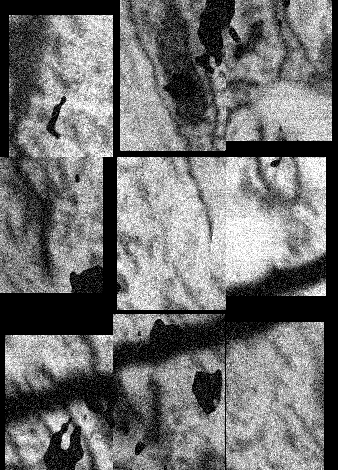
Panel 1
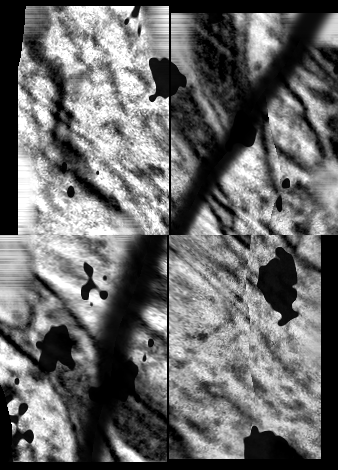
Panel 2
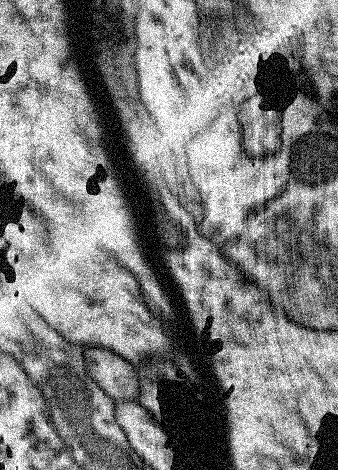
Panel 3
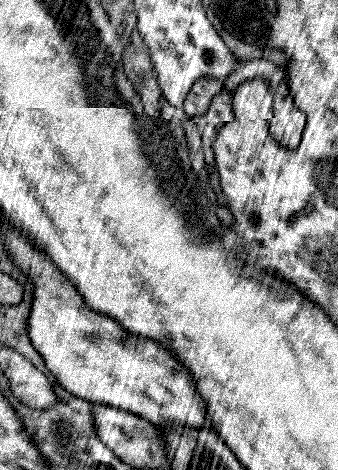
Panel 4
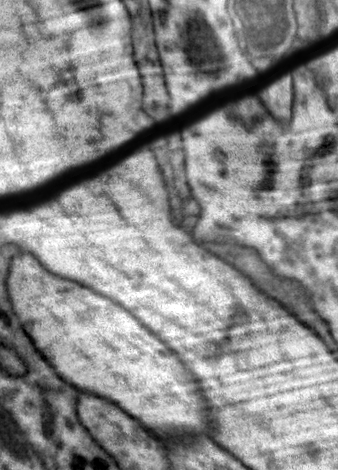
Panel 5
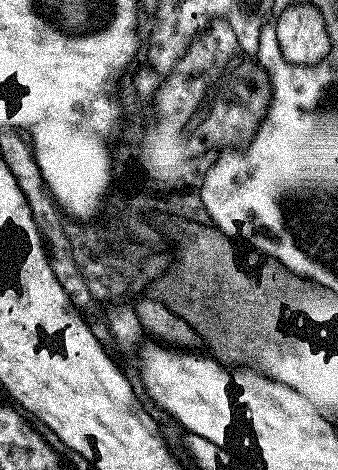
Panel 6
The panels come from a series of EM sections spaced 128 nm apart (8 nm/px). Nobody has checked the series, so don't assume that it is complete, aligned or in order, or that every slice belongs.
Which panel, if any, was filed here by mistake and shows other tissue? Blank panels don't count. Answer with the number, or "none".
none

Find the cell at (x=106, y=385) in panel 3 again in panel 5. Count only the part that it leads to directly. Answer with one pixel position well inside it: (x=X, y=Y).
(x=140, y=454)

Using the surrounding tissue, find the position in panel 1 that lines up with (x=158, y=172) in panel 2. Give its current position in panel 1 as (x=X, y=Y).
(x=73, y=161)

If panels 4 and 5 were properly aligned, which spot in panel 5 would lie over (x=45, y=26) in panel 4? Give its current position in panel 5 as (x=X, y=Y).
(x=83, y=53)

